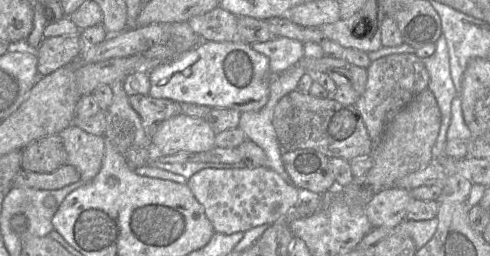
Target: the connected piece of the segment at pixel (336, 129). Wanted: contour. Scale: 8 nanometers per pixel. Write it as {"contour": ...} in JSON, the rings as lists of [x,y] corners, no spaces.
{"contour":[[[294,90],[283,96],[275,105],[272,124],[282,151],[314,149],[328,158],[338,157],[350,162],[354,158],[370,155],[374,149],[374,144],[355,106],[343,105],[332,97],[321,99]]]}

